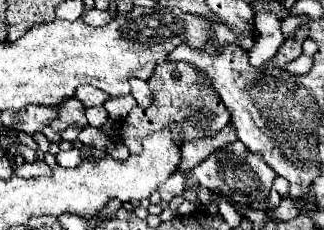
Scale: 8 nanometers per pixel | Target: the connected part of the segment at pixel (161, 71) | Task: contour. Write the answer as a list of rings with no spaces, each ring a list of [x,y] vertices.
[[[164,61],[156,67],[154,75],[148,79],[148,87],[154,93],[154,101],[148,109],[134,107],[120,125],[120,139],[130,149],[130,153],[142,151],[142,139],[154,131],[170,129],[178,139],[190,141],[196,137],[212,137],[230,123],[230,115],[220,103],[216,91],[212,91],[206,75],[200,75],[190,63]]]

